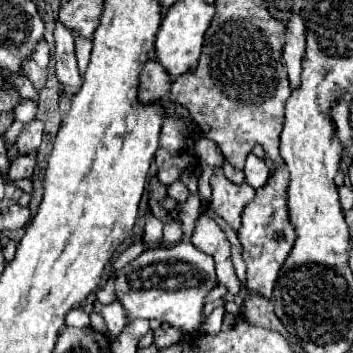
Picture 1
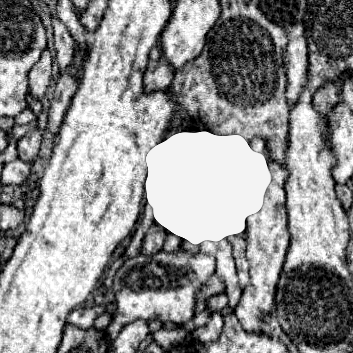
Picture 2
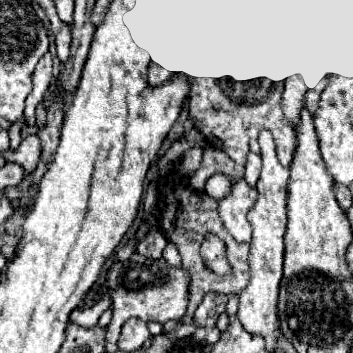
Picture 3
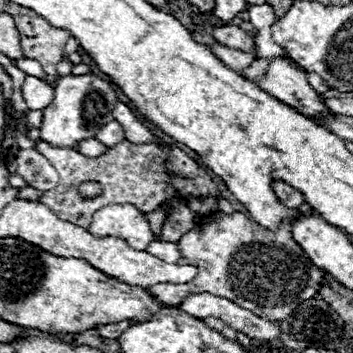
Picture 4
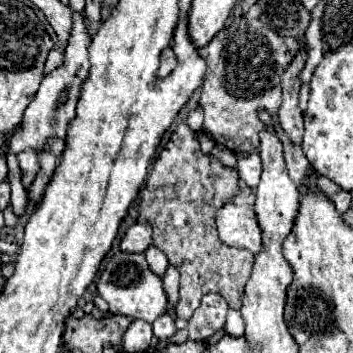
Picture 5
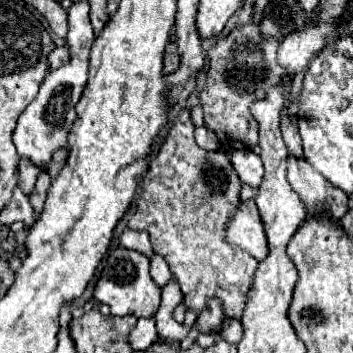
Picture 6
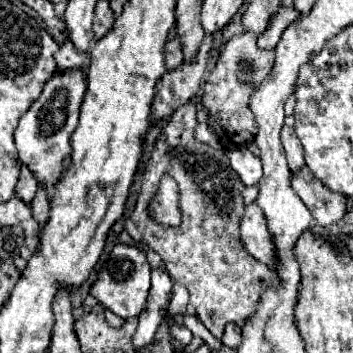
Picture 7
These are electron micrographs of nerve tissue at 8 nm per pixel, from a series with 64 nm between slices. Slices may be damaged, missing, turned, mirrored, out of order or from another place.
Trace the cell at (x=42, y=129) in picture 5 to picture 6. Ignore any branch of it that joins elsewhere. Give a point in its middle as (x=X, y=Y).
(x=43, y=129)

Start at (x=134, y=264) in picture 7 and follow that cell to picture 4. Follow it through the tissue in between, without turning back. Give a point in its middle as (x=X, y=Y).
(x=80, y=106)

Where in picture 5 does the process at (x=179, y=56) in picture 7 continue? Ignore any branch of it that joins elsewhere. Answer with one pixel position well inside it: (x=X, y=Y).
(x=169, y=61)

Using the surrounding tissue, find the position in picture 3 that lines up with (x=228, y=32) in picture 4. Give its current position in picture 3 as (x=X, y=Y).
(x=23, y=166)

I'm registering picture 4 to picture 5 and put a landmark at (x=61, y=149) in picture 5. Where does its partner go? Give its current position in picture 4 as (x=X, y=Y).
(x=235, y=73)

